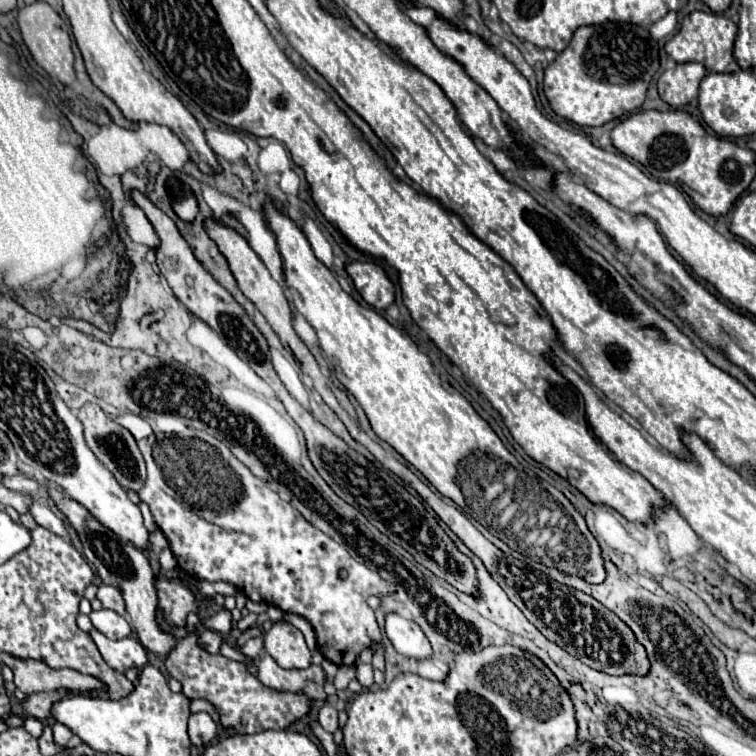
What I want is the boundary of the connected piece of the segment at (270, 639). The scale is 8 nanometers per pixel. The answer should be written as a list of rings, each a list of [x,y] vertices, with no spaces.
[[[274,622],[272,630],[264,634],[264,650],[282,666],[282,668],[308,668],[310,650],[304,642],[300,630],[292,624]]]

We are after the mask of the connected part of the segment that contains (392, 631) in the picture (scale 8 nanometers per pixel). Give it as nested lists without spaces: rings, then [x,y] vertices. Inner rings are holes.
[[[398,614],[386,616],[386,634],[392,640],[396,652],[400,652],[406,658],[426,660],[432,656],[432,646],[418,624],[412,620],[406,620]]]

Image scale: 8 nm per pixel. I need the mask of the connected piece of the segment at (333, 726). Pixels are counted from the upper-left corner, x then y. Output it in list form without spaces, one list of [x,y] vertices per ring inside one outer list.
[[[332,704],[322,706],[322,710],[320,710],[320,714],[318,714],[318,722],[320,722],[320,726],[322,726],[326,732],[334,734],[334,732],[338,730],[338,710],[336,710]]]

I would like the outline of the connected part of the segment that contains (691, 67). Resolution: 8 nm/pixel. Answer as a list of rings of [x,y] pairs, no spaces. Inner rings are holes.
[[[684,62],[668,68],[658,78],[658,92],[664,102],[672,108],[686,106],[690,100],[698,98],[700,80],[704,78],[706,68],[700,62]]]

